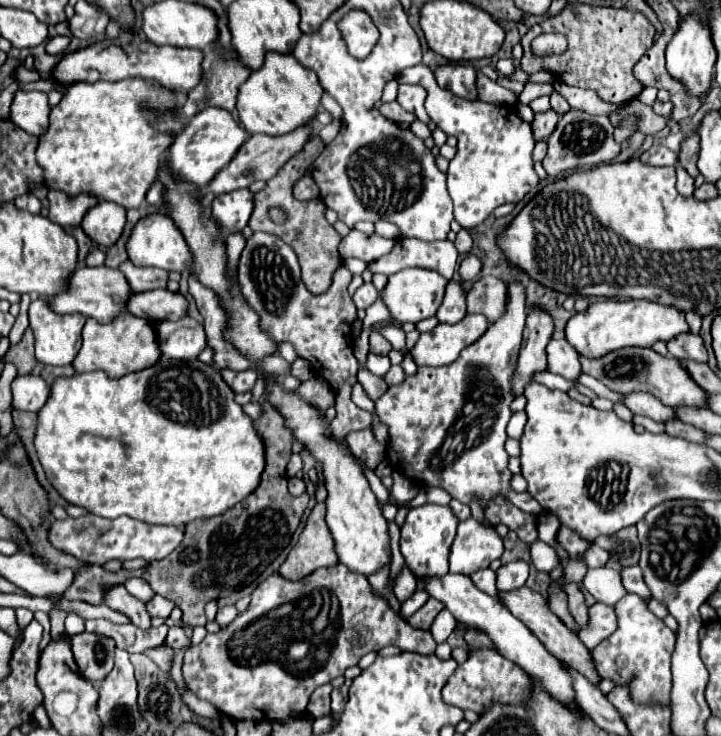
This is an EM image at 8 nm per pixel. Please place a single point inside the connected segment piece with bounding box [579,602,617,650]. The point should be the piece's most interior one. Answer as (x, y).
(603, 622)

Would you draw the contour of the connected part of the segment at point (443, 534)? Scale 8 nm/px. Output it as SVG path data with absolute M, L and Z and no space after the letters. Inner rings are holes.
M423 504L419 508L409 510L401 526L401 554L415 578L433 578L449 572L447 556L449 556L449 546L455 538L455 528L457 528L457 518L447 506Z

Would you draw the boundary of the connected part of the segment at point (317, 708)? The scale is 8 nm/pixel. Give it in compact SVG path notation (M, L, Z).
M325 684L325 686L317 688L311 694L311 700L309 700L309 706L307 706L307 714L311 718L319 718L319 716L331 714L331 710L329 710L329 694L331 694L331 690L333 690L333 686Z

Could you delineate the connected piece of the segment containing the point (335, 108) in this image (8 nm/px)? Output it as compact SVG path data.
M326 91L323 93L321 98L321 105L333 116L334 119L340 119L342 117L342 108L339 106L337 101Z

